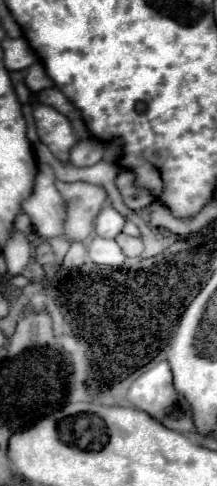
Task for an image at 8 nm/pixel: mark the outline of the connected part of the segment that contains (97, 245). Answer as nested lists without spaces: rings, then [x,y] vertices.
[[[96,236],[88,244],[88,256],[92,262],[106,264],[106,266],[122,266],[126,262],[126,256],[120,250],[120,246],[116,244],[116,240],[100,238],[100,236]]]

